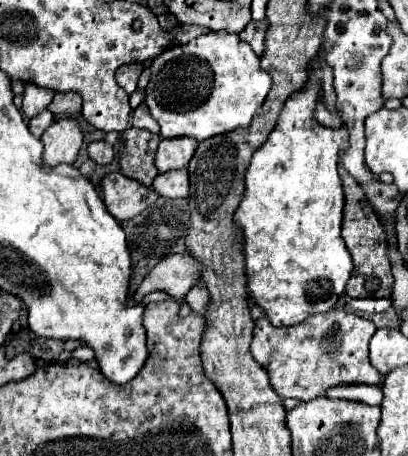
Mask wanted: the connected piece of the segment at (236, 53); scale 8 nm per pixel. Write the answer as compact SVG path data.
M209 32L187 44L177 44L153 60L151 80L145 88L145 102L151 110L151 116L159 122L163 138L193 136L201 142L217 134L247 128L253 116L261 110L269 90L271 76L261 68L261 58L249 48L249 44L245 44L237 34Z

